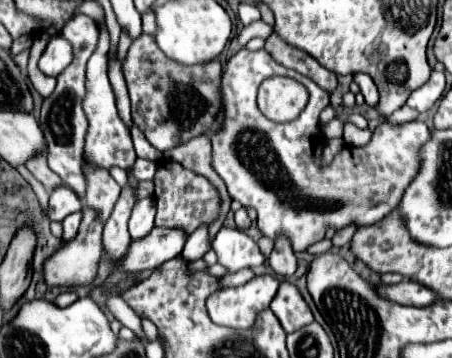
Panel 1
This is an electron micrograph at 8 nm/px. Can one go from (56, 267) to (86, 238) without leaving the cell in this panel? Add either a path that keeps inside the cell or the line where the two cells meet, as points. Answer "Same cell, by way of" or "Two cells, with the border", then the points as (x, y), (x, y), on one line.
Same cell, by way of (80, 261)

